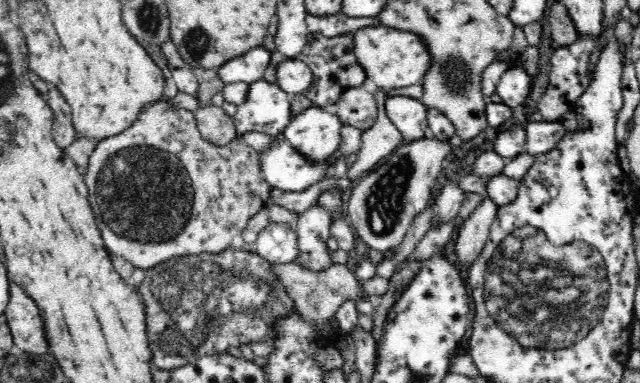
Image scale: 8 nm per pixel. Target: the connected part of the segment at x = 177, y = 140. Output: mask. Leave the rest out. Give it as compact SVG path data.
M164 98L157 103L147 105L129 129L125 129L121 135L113 135L109 139L98 141L88 159L88 166L84 173L84 180L88 187L88 199L96 224L102 233L102 239L106 250L111 256L119 256L130 261L136 268L146 270L155 267L171 258L199 255L201 253L219 253L231 245L235 235L239 235L245 229L248 221L251 220L260 210L263 210L270 203L271 186L263 178L261 173L261 158L259 153L243 142L241 138L218 147L216 144L206 141L199 132L194 113L178 107L171 98Z

